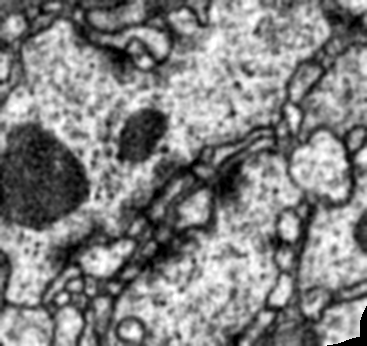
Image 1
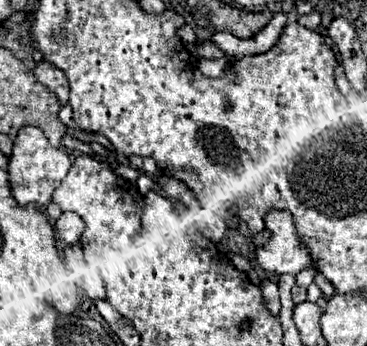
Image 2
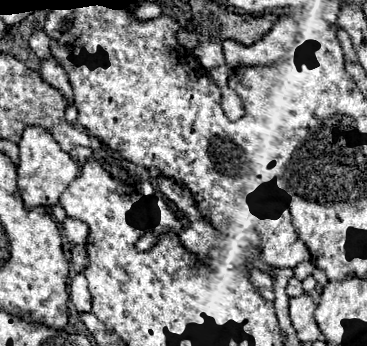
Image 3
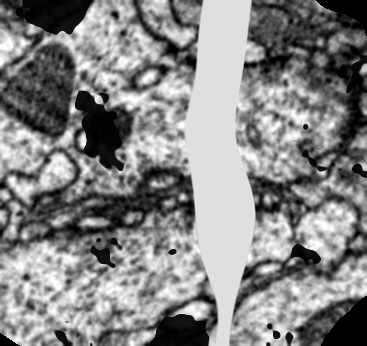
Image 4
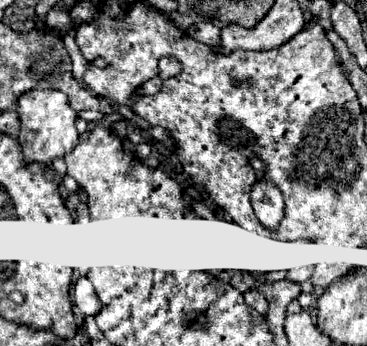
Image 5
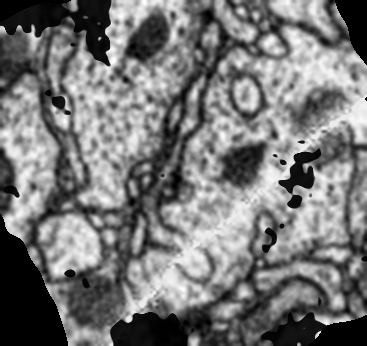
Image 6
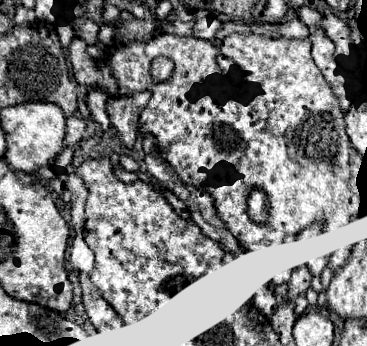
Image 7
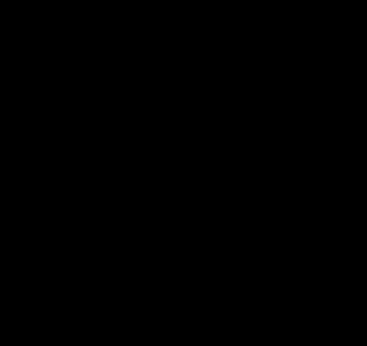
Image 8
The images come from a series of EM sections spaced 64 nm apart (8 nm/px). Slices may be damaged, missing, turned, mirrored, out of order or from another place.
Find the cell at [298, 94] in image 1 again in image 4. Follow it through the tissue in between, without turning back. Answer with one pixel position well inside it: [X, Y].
[361, 138]

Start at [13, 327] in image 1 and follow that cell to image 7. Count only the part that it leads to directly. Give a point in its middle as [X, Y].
[363, 287]

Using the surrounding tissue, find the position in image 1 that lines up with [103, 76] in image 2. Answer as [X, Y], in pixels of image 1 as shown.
[254, 72]

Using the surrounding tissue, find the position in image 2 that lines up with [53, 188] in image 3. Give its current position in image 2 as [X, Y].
[48, 182]

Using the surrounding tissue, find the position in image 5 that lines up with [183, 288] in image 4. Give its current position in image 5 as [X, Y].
[102, 281]

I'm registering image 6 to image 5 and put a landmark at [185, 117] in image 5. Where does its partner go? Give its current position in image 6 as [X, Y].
[202, 197]

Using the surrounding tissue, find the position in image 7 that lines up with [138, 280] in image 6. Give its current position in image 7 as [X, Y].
[86, 78]

